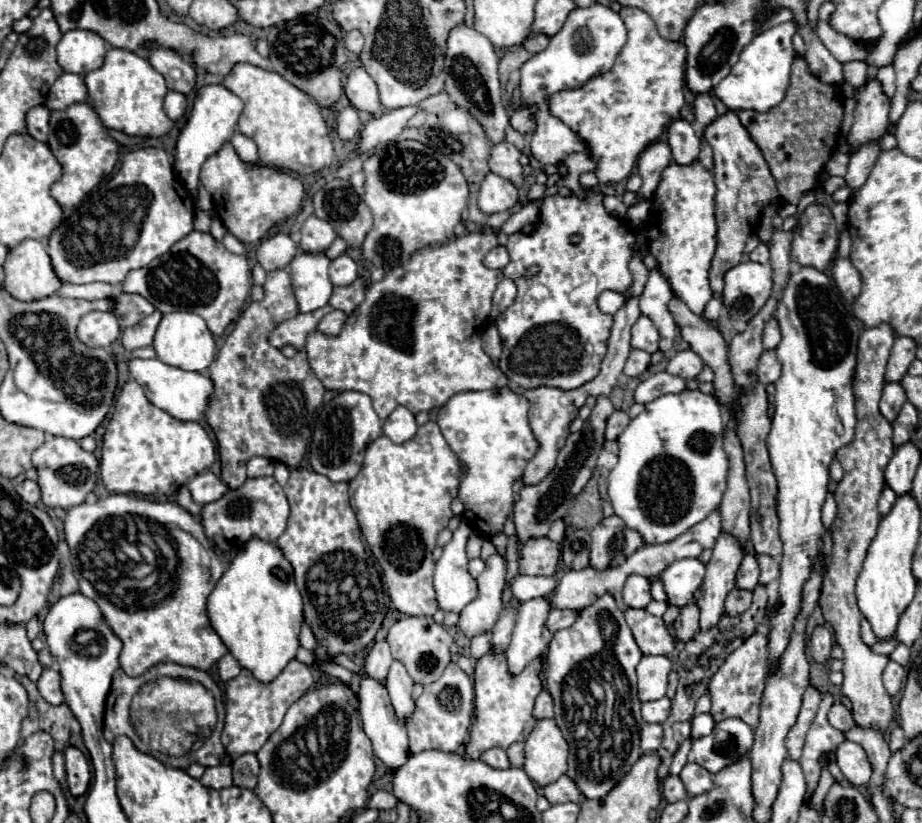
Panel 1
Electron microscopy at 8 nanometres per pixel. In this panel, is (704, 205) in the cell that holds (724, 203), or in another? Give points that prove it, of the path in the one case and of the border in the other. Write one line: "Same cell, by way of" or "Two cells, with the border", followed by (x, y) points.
Two cells, with the border (713, 172), (716, 186), (714, 213), (717, 225), (717, 247), (708, 275), (710, 285)

